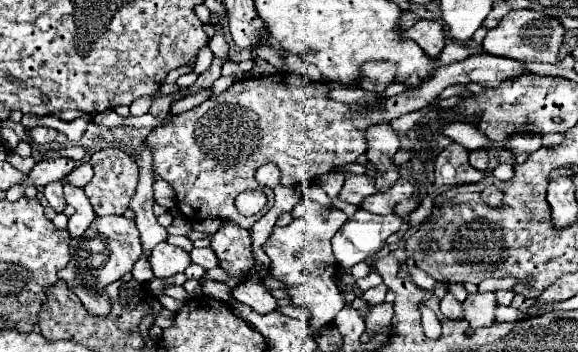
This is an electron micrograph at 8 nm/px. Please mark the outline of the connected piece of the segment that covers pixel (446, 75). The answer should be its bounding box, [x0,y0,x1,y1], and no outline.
[146,52,526,230]

